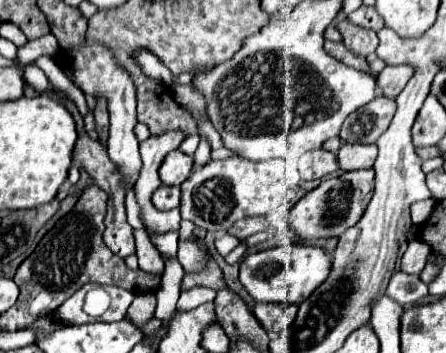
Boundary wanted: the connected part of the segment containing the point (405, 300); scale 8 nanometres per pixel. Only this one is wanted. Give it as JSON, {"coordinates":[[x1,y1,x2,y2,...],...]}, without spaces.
{"coordinates":[[396,271,390,279,390,285,386,289,386,295,398,301,402,307,410,307,414,301,428,295,428,287,424,281,420,281,418,275,408,275,402,271]]}

